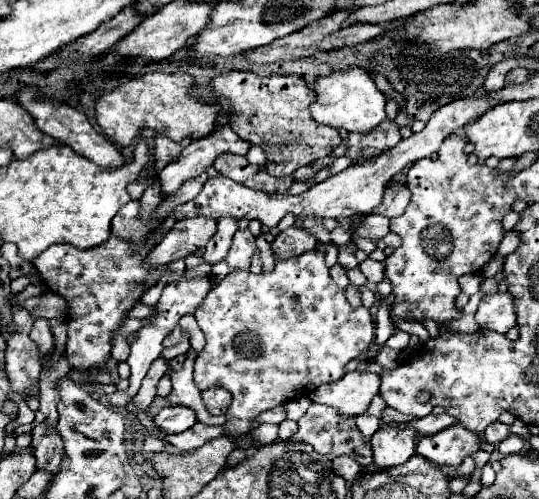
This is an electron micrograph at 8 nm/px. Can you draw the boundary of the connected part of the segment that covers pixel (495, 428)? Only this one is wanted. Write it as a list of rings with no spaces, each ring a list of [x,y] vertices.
[[[494,422],[490,424],[486,430],[484,430],[484,440],[488,444],[500,444],[502,440],[506,440],[510,436],[510,426],[508,424],[500,424],[500,422]]]

